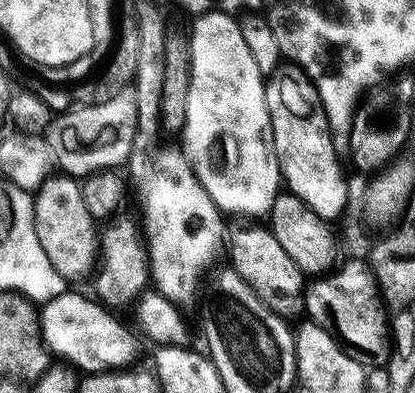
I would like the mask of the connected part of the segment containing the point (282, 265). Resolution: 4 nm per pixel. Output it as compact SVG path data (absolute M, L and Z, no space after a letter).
M238 226L229 231L229 265L240 276L244 276L256 296L264 304L268 304L270 310L283 316L291 316L297 310L299 313L304 306L304 275L296 260L292 260L292 256L288 256L284 248L280 248L280 240L276 240L273 229L263 226Z

